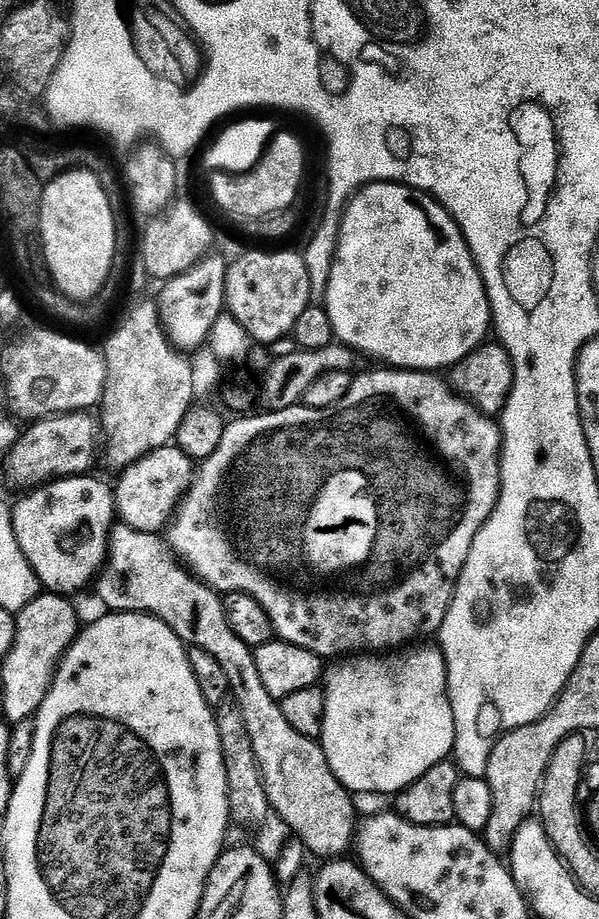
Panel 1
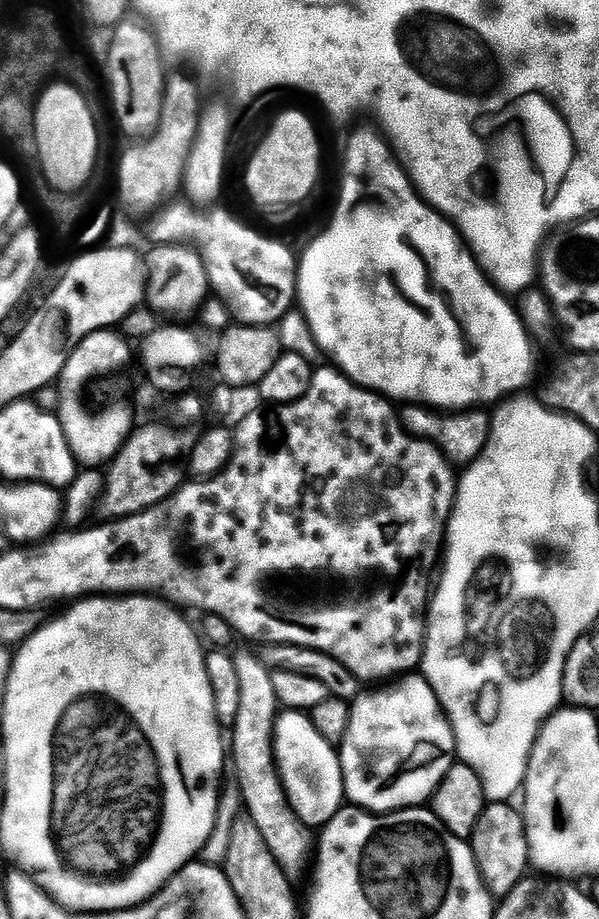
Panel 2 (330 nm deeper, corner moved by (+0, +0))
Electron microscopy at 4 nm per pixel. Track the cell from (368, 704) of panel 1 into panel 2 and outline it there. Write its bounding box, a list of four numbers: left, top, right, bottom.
[339,674,457,814]

